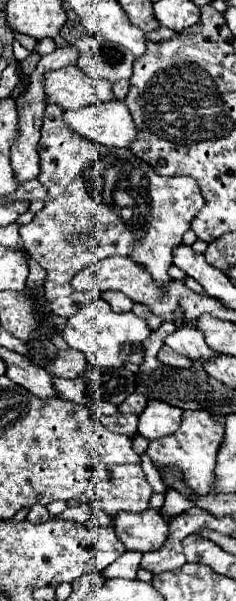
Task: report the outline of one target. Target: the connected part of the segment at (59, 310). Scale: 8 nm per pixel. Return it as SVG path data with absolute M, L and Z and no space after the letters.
M47 103L41 127L41 141L37 145L41 157L41 173L39 183L47 189L45 207L33 217L29 225L19 227L19 235L23 239L23 249L35 257L35 261L47 271L45 277L45 297L53 305L53 311L61 317L71 317L73 311L81 309L97 295L77 293L71 289L71 279L81 271L87 263L125 255L145 267L145 271L153 277L155 285L167 293L167 285L171 281L169 267L173 265L173 251L181 245L183 233L191 227L193 217L205 205L205 199L191 177L161 177L149 167L145 161L135 157L127 147L103 147L95 141L85 141L85 137L77 137L63 121L61 107Z

